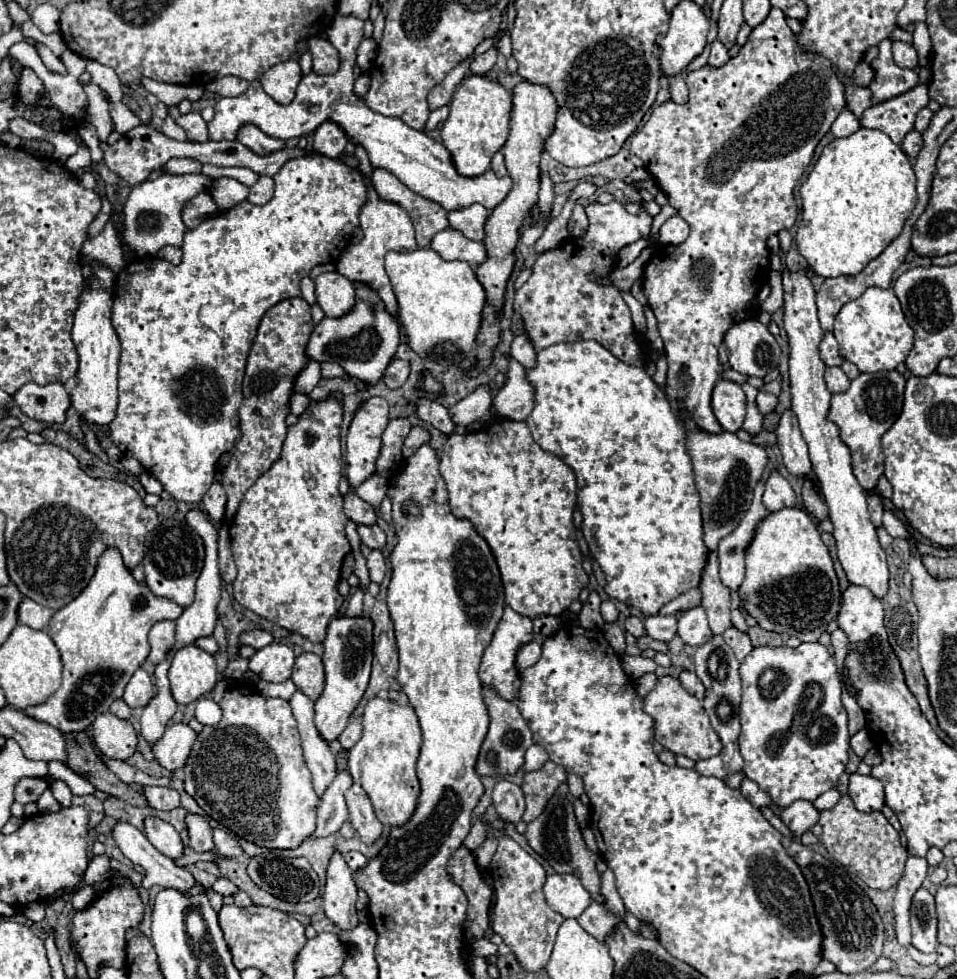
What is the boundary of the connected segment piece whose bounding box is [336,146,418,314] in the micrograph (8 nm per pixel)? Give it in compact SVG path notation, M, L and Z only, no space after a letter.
M356 148L354 156L358 158L358 170L366 176L368 180L368 202L362 206L360 210L360 228L364 232L364 240L356 246L350 246L342 252L342 256L338 258L338 264L336 264L336 270L340 274L344 274L348 280L358 280L358 282L366 282L368 286L372 286L374 290L378 290L378 294L382 296L382 300L386 302L386 308L396 314L396 298L394 298L394 290L392 290L392 284L384 272L384 256L386 252L411 252L418 248L416 244L416 238L414 238L414 226L410 222L410 216L406 214L406 210L402 210L398 204L394 202L386 202L378 196L378 192L374 190L374 186L370 186L370 174L374 172L372 164L368 162L368 156L364 152L364 148Z

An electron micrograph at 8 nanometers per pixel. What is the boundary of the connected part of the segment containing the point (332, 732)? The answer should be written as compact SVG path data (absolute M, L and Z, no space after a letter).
M334 618L326 630L324 640L324 668L326 686L322 696L316 700L314 724L320 736L330 744L334 742L348 724L350 714L358 706L370 678L372 664L372 622L366 618Z

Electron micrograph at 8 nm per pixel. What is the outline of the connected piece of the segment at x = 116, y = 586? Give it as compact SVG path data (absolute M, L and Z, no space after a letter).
M106 548L88 586L70 604L54 612L46 628L62 656L62 686L48 702L24 712L48 724L64 724L64 732L86 730L96 716L108 712L114 700L122 698L132 674L148 658L150 628L160 620L178 618L182 612L184 608L176 602L154 596L144 582L136 582L118 548Z

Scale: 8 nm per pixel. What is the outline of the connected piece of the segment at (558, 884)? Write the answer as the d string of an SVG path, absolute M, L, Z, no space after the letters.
M552 874L544 884L548 906L564 918L578 918L592 902L590 892L574 874Z

